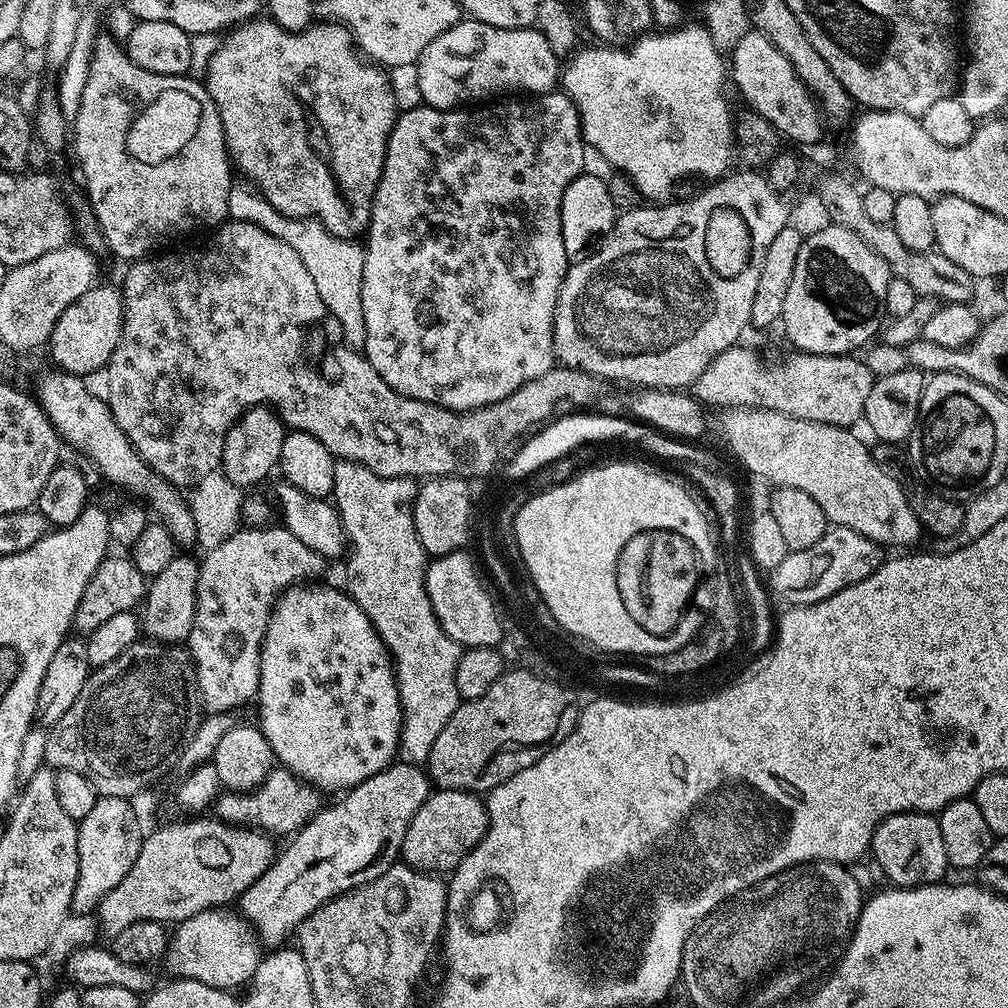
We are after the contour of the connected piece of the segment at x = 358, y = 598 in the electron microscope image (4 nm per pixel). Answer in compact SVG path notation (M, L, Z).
M337 460L330 500L336 505L336 512L344 524L344 534L350 545L346 552L346 561L348 560L346 591L366 614L366 618L370 618L374 630L388 648L388 655L392 657L392 666L396 671L396 686L402 710L399 763L424 766L428 763L430 746L434 746L434 738L442 734L442 726L450 722L454 710L462 702L454 682L462 646L444 633L426 594L424 572L428 569L429 557L422 542L418 542L410 507L416 498L417 487L415 479L385 480L384 477L374 474L374 470L358 462Z

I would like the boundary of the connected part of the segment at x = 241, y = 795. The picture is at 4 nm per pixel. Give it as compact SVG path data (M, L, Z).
M273 767L258 787L250 792L228 792L221 795L214 805L214 812L219 819L233 826L247 826L273 837L291 837L300 831L322 807L321 793L312 785L303 783L285 768Z

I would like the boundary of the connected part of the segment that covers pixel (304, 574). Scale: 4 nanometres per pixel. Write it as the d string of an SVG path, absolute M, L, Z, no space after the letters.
M244 526L233 533L232 536L226 538L220 546L205 551L203 553L204 560L199 561L200 573L198 574L198 590L196 591L196 609L194 610L194 626L190 630L186 647L188 653L192 655L192 661L196 664L196 680L200 684L200 703L203 711L208 714L215 714L218 712L235 713L236 708L243 706L247 700L250 702L256 700L256 692L260 689L260 651L262 650L262 642L266 634L266 626L272 617L272 607L276 605L276 600L280 593L292 587L293 584L311 581L320 571L326 567L324 557L319 556L314 550L310 550L306 546L302 546L302 542L298 542L298 538L294 538L294 534L290 534L290 530L283 526L251 527Z

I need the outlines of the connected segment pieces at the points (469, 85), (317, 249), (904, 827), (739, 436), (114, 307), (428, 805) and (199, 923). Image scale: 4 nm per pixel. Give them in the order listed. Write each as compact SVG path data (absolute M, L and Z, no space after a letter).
M461 18L446 34L438 34L415 65L421 101L430 108L449 110L492 102L509 94L551 92L562 76L558 58L539 28L499 28L471 18Z
M234 186L228 195L227 208L229 217L238 221L250 222L254 226L262 226L262 230L274 234L274 238L278 238L282 242L286 242L286 246L292 247L298 254L298 258L302 258L302 263L306 265L306 271L310 274L310 278L314 278L314 287L318 289L318 294L322 294L322 302L328 308L328 316L340 323L340 332L344 335L343 343L350 348L363 349L364 339L368 337L366 334L366 322L362 318L364 244L356 240L343 240L334 234L330 234L330 230L326 230L326 226L322 226L320 220L313 220L311 218L296 220L292 216L282 214L278 210L274 210L274 206L270 206L270 202L266 202L263 199L257 202L257 204L248 204L247 190L249 191L249 189L247 187L244 188Z
M899 812L886 817L872 835L870 856L876 859L878 867L884 871L885 881L897 888L917 888L923 884L938 884L949 875L950 869L946 858L946 846L942 843L942 826L935 815L927 812Z
M729 408L719 416L720 436L746 471L769 480L769 485L777 488L793 488L810 494L810 498L822 506L822 514L826 514L829 525L858 530L858 534L876 544L896 548L892 550L904 550L907 544L919 542L922 525L908 501L906 488L868 453L867 446L855 436L855 431L794 418L769 408Z
M97 283L90 290L86 290L86 294L82 294L82 298L78 298L78 302L70 302L70 306L66 306L66 310L62 310L62 318L58 318L58 322L54 322L54 330L50 334L46 345L46 352L52 355L52 360L57 369L61 372L68 372L71 376L79 376L88 378L91 372L107 369L110 358L114 354L114 350L120 341L122 334L122 326L124 325L124 298L119 287L116 288L112 284Z
M441 788L429 794L414 818L410 818L400 856L403 863L421 872L448 874L460 865L467 852L478 846L487 829L488 806L477 793Z
M224 906L211 908L175 925L162 957L169 977L197 980L206 982L206 986L229 990L243 989L251 981L262 959L262 945L255 928L243 915L236 910L228 911L232 910Z

